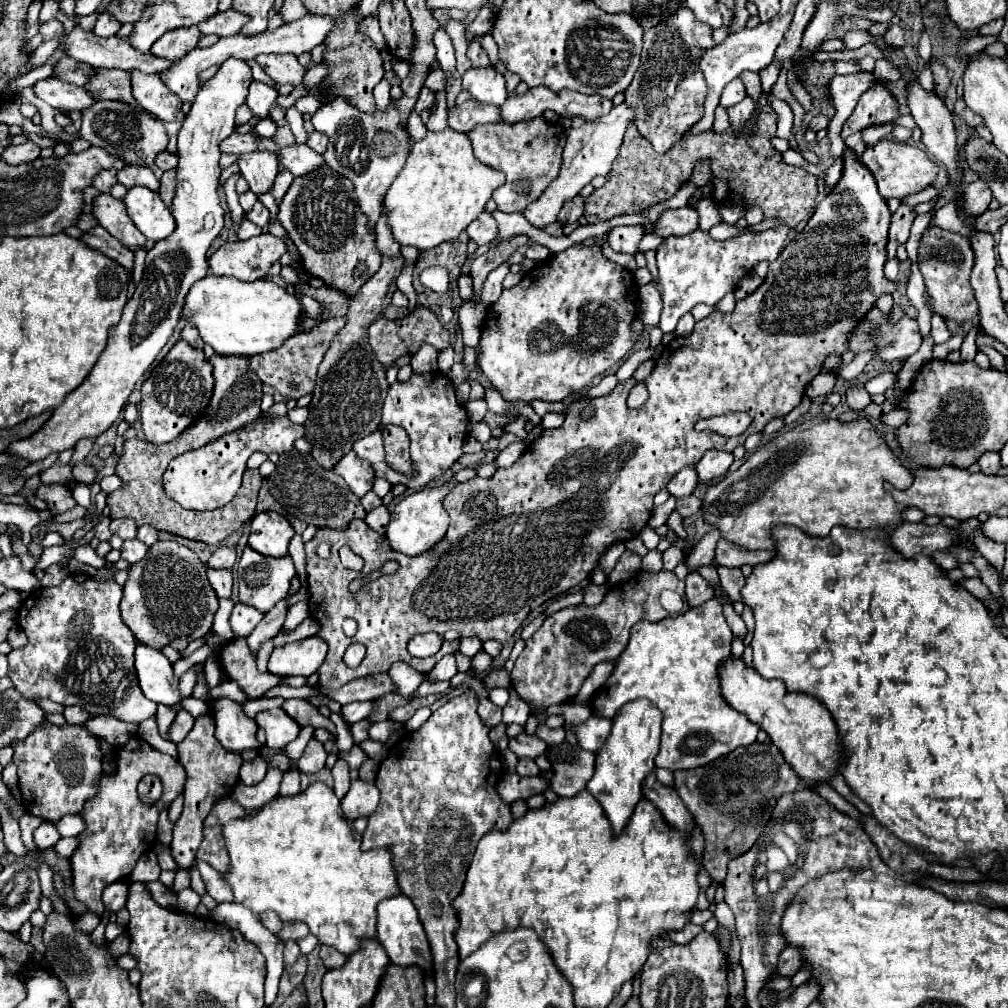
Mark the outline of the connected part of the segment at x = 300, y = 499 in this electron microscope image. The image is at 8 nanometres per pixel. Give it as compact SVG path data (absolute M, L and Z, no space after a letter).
M287 452L279 456L275 472L267 478L269 490L273 498L293 516L301 518L303 522L315 526L315 528L347 528L349 520L363 518L365 510L361 508L359 498L349 490L345 480L337 476L333 470L321 468L311 454L299 454L299 452Z

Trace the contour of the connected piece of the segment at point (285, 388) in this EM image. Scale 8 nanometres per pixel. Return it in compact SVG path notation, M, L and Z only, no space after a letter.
M329 318L323 320L319 326L309 328L293 338L289 338L281 350L275 352L265 352L265 354L257 354L251 356L249 366L251 370L257 372L257 376L261 378L263 384L273 386L277 392L281 392L285 398L295 398L299 400L305 394L313 394L315 388L315 378L317 378L317 366L321 364L333 336L345 326L345 318Z

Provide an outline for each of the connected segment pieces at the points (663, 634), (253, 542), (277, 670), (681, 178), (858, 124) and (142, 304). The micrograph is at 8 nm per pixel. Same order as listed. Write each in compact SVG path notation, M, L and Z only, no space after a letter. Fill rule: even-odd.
M715 598L675 618L637 622L627 648L617 658L615 672L595 692L593 710L613 718L623 704L635 698L649 698L657 704L663 712L663 736L655 766L673 772L705 766L739 746L753 744L761 726L735 712L719 688L719 664L731 656L731 640L723 608Z
M261 512L251 520L249 546L263 556L281 558L289 554L289 542L295 536L287 518L277 512Z
M319 636L277 646L269 658L269 672L279 676L311 676L327 656L327 644Z
M761 96L761 114L751 138L747 132L751 124L745 126L741 136L733 136L731 130L723 134L713 134L711 130L699 136L685 134L667 154L653 152L649 140L641 138L635 124L629 126L625 140L621 144L621 152L613 162L609 182L595 190L585 200L585 218L589 224L609 220L621 214L637 214L657 202L669 200L691 176L693 166L699 160L711 158L713 170L713 200L717 206L745 206L751 208L753 204L761 206L765 218L779 218L787 226L799 224L807 218L815 206L815 198L819 194L817 178L803 168L789 166L783 162L781 152L777 152L771 144L771 138L777 130L777 114L767 104L767 96ZM689 136L689 138L687 138Z
M875 82L875 86L861 96L851 118L847 118L843 132L841 132L841 138L851 136L855 132L861 132L869 126L885 124L885 122L895 120L895 118L899 118L899 108L897 108L895 98L885 88L885 84Z
M229 58L221 64L219 72L201 86L179 130L177 192L171 204L177 224L175 232L165 240L159 240L147 252L143 280L131 300L127 300L119 324L111 328L109 344L85 382L65 398L61 408L53 412L53 416L43 424L39 432L25 440L13 442L9 446L11 454L27 458L29 462L39 462L45 460L51 452L73 448L79 438L97 438L99 434L103 434L117 420L137 380L145 374L155 356L167 344L181 318L189 288L197 280L207 276L207 250L223 228L223 208L217 196L221 174L219 144L235 132L235 110L245 102L251 82L253 78L247 62Z

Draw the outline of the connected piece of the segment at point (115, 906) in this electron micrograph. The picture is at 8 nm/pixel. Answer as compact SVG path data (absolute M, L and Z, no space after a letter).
M113 882L113 884L109 884L105 888L105 892L103 892L103 904L105 904L105 908L109 908L111 912L121 910L125 906L125 902L127 902L127 890L129 890L129 886L125 882Z

